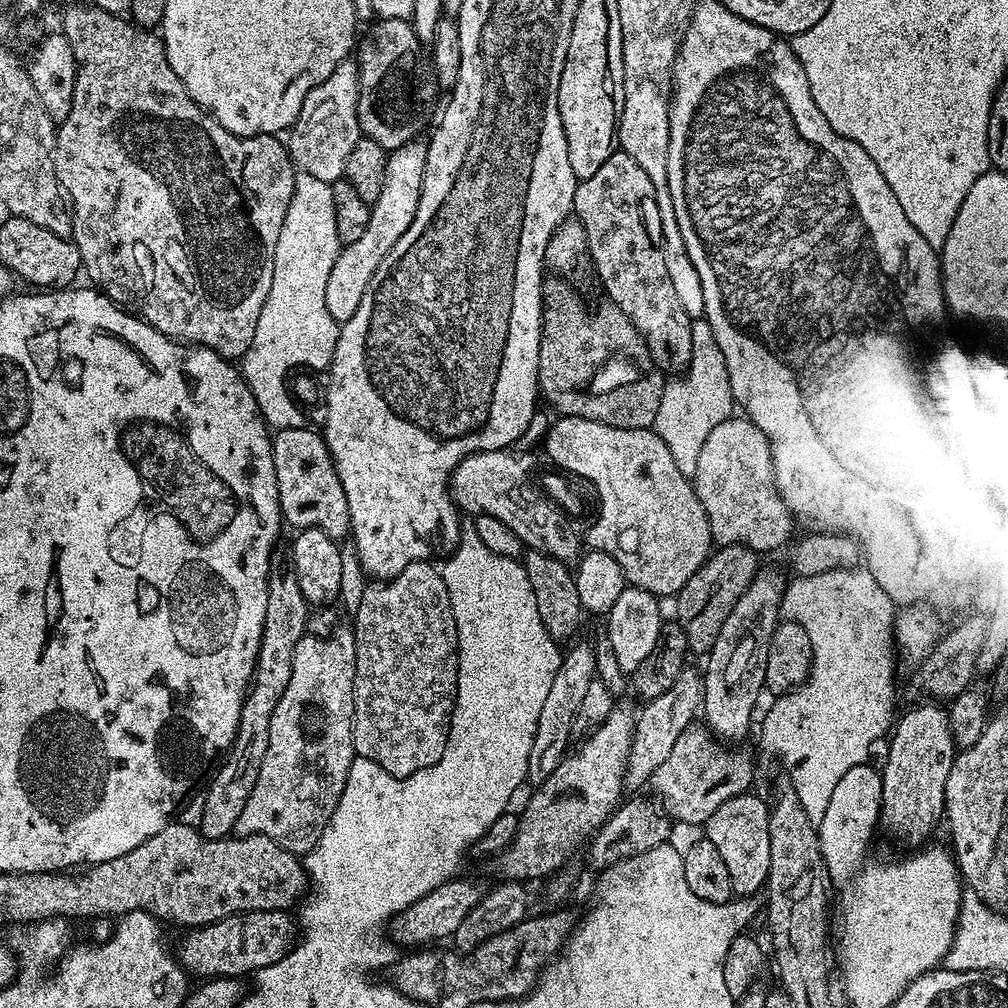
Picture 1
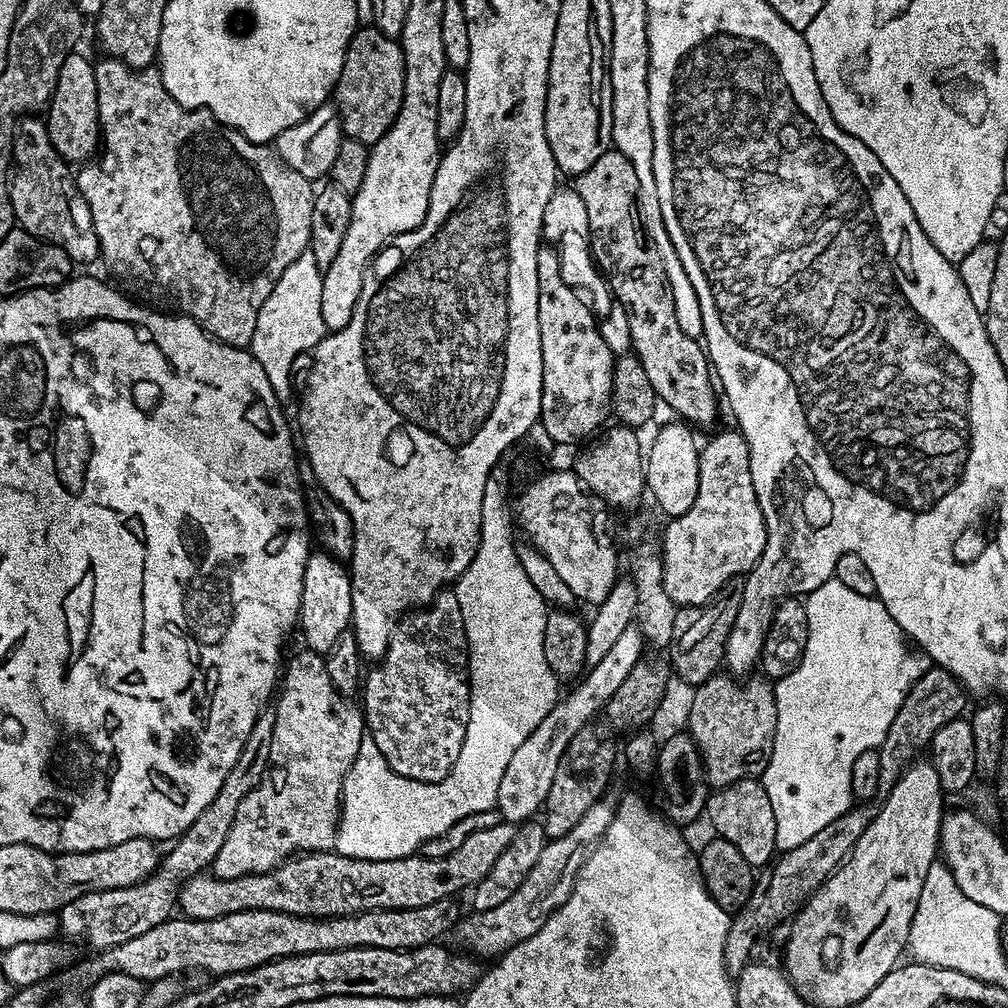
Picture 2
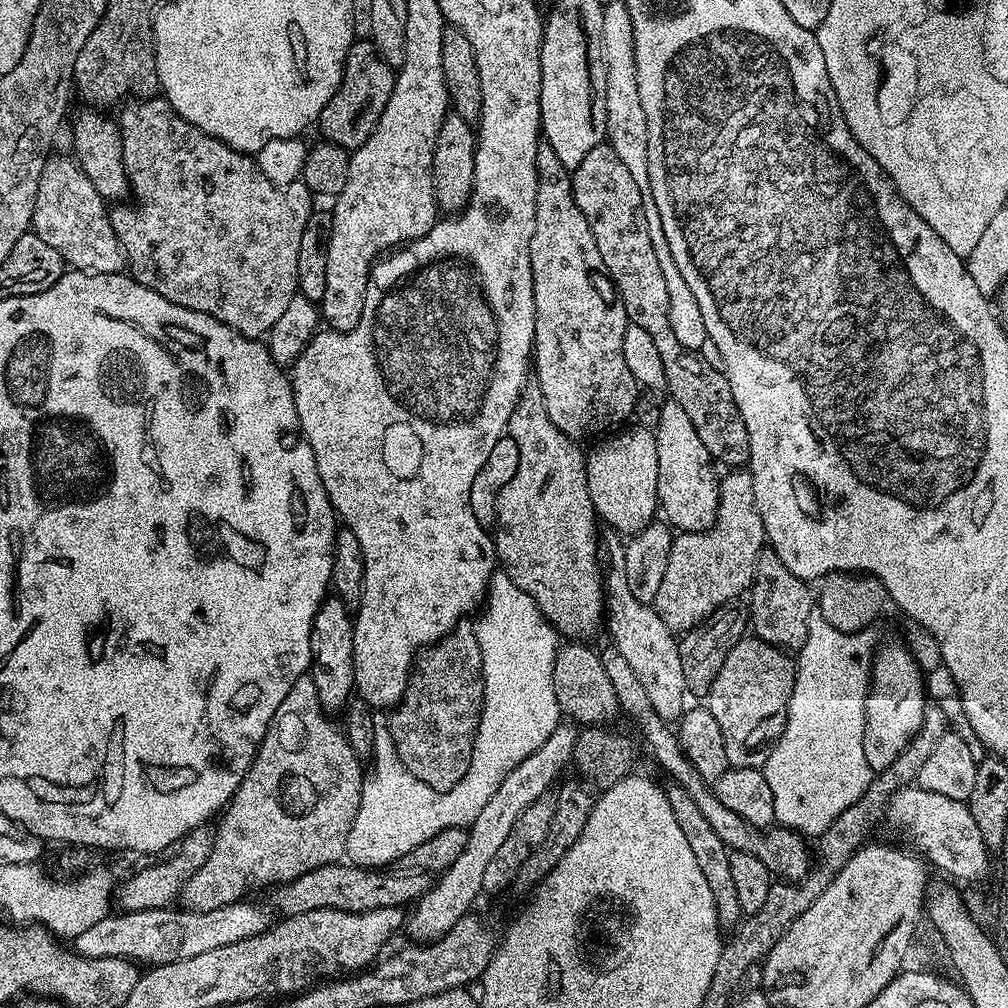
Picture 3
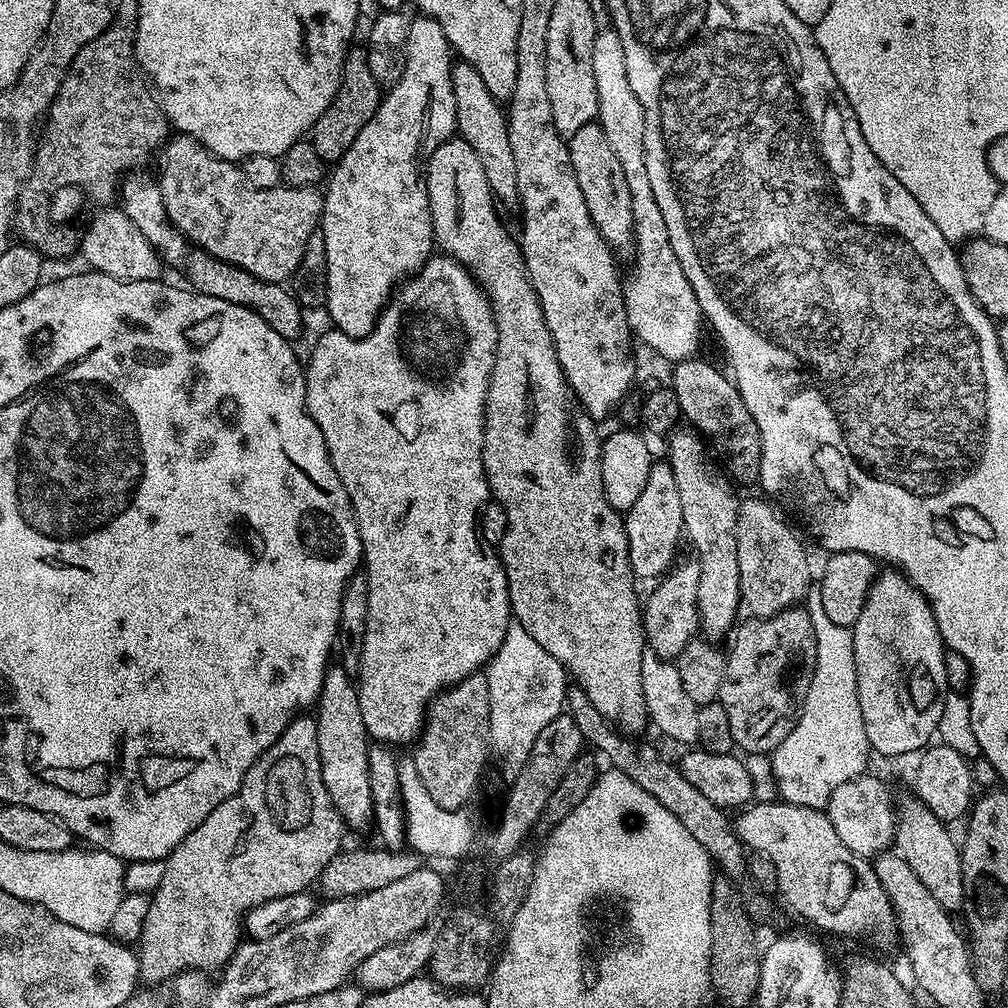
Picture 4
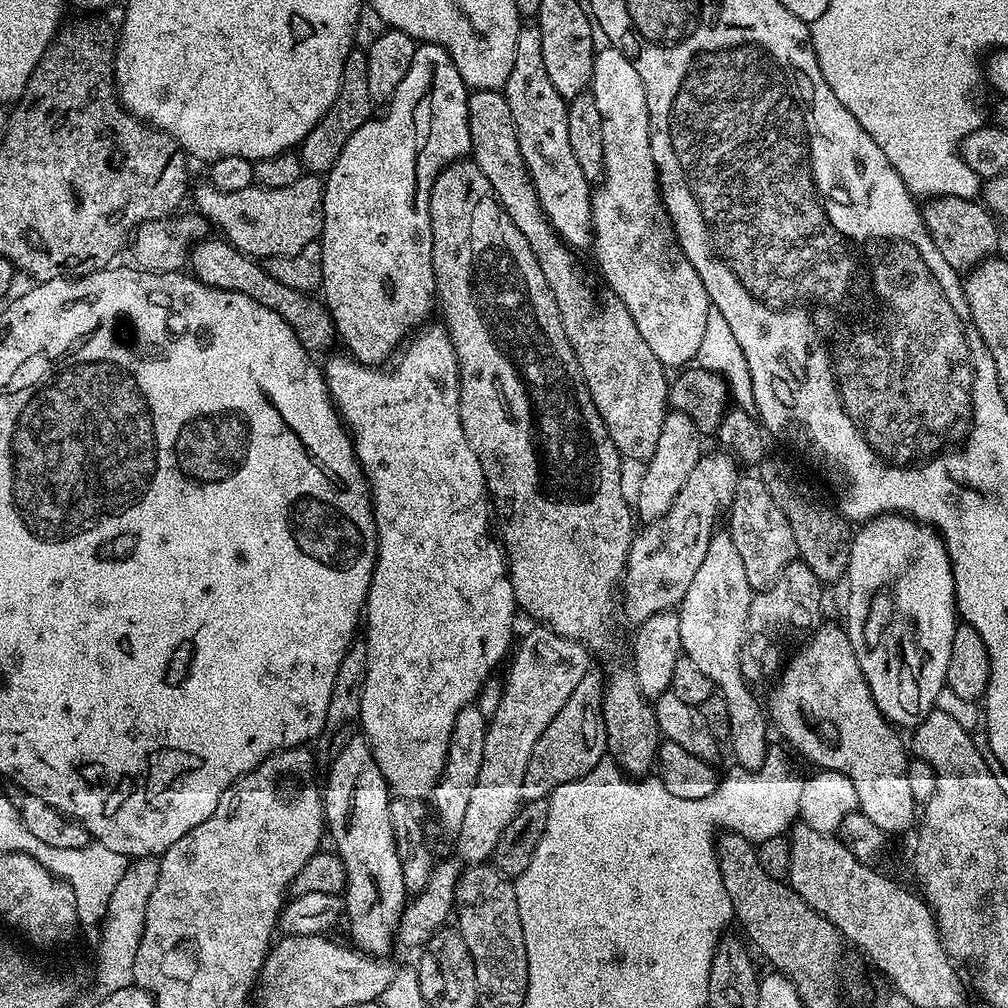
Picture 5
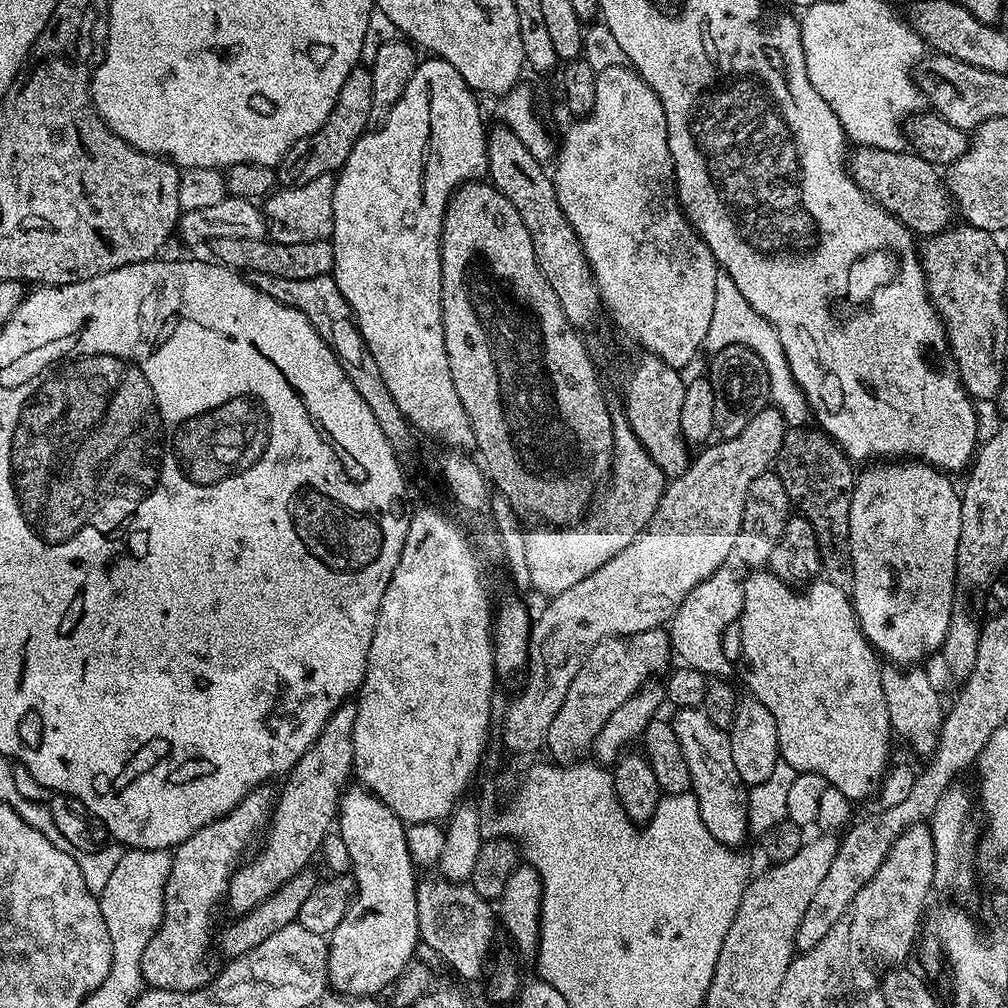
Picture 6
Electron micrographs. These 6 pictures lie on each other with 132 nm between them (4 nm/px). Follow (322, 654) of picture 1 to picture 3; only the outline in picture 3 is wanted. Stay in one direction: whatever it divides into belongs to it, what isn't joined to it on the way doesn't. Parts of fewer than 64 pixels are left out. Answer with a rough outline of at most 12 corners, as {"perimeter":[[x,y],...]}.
{"perimeter":[[290,686],[185,909],[345,859],[366,772]]}

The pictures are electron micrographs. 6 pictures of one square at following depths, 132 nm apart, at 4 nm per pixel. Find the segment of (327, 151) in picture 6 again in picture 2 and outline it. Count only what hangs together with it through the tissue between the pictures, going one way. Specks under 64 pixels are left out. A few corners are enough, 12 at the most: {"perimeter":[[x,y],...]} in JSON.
{"perimeter":[[350,38],[334,107],[349,140],[390,130],[404,97],[399,39]]}

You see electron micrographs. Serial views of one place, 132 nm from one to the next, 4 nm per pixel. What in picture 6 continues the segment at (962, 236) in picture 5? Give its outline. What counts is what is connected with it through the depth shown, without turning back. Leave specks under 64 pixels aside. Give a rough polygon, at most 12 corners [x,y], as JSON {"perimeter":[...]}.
{"perimeter":[[861,146],[852,180],[917,237],[953,223],[937,165]]}

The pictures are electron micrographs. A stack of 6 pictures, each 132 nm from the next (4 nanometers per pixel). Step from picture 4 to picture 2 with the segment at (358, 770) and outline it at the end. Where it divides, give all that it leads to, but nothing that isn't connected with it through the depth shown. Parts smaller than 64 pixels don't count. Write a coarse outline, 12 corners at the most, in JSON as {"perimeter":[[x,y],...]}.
{"perimeter":[[316,550],[302,574],[298,632],[327,654],[352,622],[352,578]]}

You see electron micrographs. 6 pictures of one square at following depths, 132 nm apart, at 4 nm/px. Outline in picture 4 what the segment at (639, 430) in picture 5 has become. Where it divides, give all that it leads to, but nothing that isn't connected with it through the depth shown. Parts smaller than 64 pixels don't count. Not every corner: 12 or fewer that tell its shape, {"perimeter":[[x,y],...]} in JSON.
{"perimeter":[[465,60],[452,66],[456,132],[493,197],[515,205],[518,170],[501,101]]}

